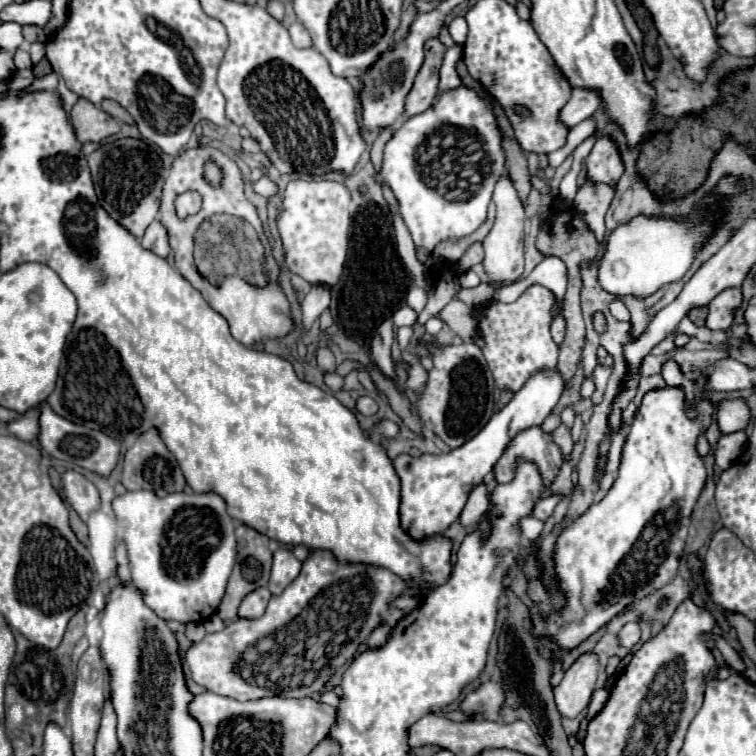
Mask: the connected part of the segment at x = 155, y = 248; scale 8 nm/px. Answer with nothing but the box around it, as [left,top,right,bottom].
[141,220,171,258]

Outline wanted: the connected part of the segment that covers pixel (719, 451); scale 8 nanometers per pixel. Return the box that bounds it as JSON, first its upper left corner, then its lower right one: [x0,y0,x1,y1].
[713,430,747,470]

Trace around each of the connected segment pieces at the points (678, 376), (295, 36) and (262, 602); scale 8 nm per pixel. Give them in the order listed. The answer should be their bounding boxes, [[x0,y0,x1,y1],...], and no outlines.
[[661,360,695,396],[289,22,313,48],[239,588,271,620]]

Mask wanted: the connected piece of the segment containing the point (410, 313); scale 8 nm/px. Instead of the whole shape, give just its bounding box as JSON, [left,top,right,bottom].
[393,306,417,326]

